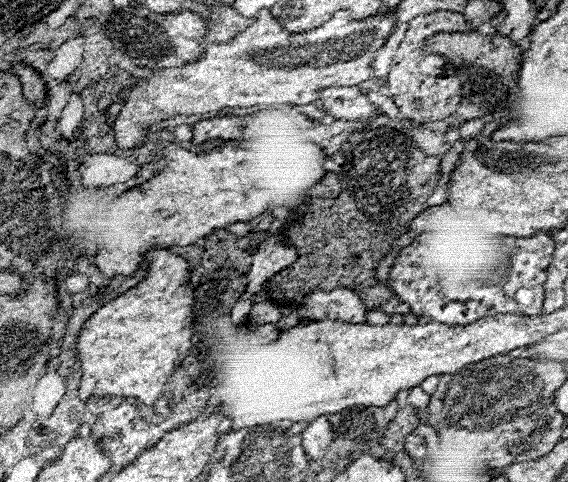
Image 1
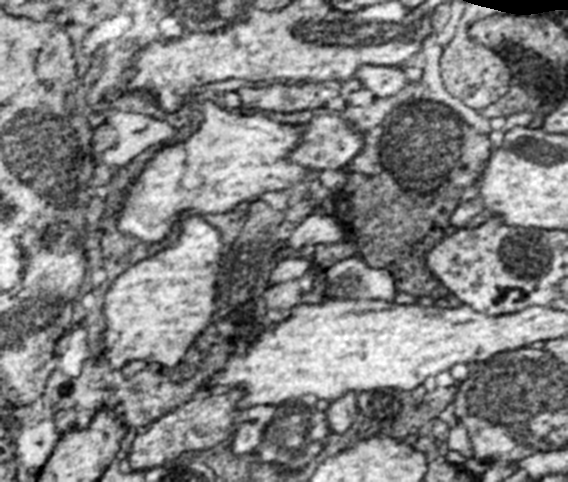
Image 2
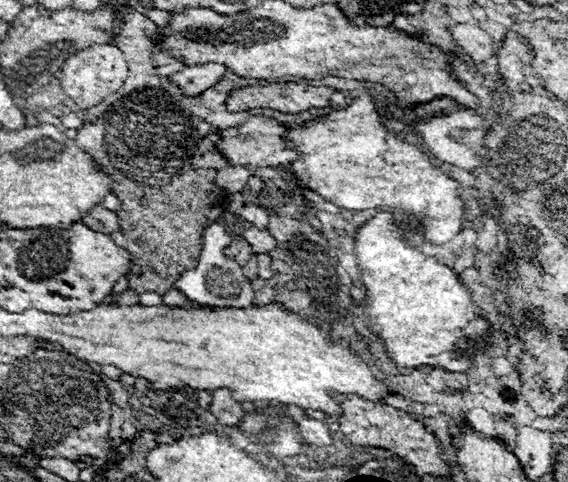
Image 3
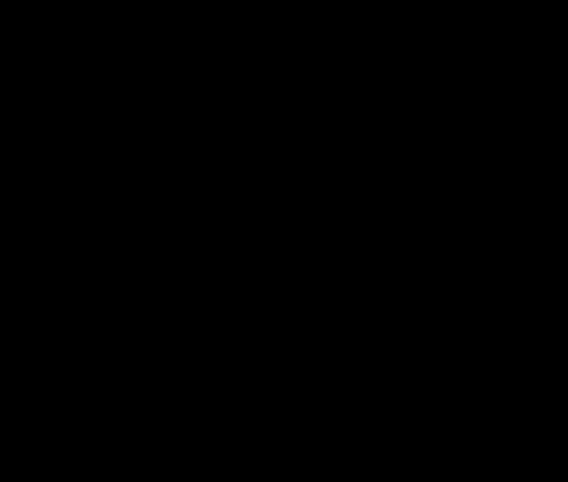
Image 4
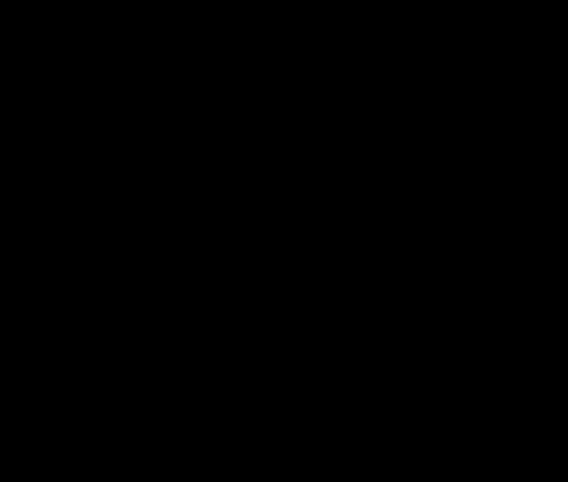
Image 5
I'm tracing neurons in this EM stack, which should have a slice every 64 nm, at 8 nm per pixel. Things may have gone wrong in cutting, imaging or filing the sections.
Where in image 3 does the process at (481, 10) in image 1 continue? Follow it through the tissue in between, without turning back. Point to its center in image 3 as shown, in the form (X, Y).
(50, 1)

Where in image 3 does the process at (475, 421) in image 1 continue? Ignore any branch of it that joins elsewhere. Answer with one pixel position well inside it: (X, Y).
(59, 408)

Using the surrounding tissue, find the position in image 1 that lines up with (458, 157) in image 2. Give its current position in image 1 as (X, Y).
(412, 171)

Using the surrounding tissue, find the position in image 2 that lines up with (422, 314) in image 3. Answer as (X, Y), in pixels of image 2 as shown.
(145, 314)

